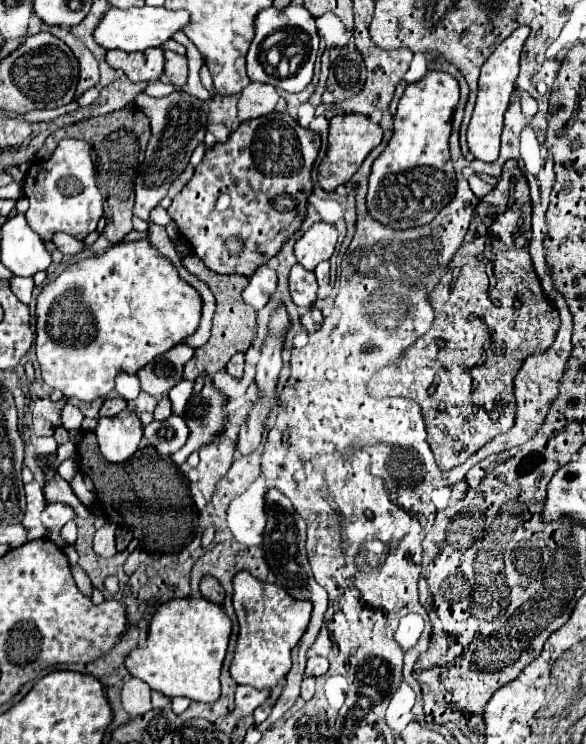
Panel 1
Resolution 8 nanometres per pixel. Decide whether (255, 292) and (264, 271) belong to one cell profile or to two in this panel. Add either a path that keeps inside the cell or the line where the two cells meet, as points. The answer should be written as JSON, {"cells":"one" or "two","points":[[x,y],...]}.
{"cells":"one","points":[[258,280]]}

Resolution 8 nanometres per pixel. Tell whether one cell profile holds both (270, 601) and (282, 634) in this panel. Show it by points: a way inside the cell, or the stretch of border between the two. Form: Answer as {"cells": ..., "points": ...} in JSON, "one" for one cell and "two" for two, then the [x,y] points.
{"cells":"one","points":[[270,617]]}

